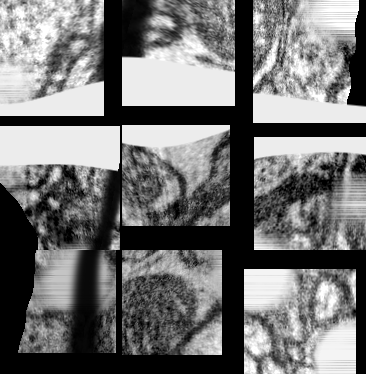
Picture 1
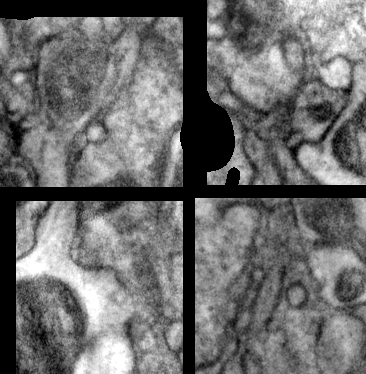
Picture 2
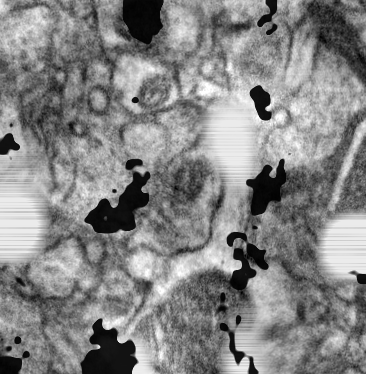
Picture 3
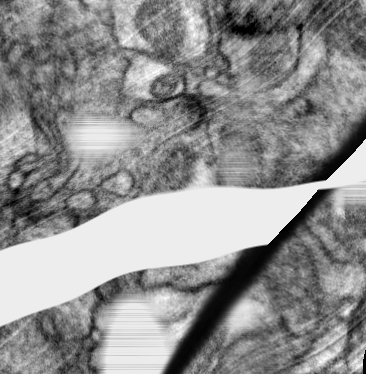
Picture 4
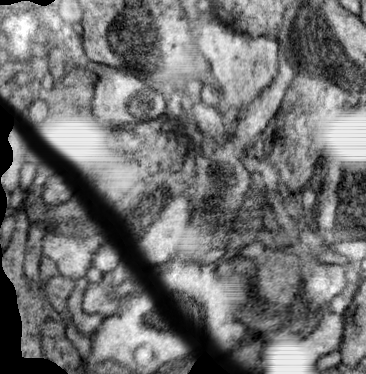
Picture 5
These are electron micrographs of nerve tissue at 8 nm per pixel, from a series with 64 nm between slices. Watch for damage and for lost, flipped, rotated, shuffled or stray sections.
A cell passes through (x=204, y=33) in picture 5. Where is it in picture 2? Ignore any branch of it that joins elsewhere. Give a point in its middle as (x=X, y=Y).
(x=32, y=315)

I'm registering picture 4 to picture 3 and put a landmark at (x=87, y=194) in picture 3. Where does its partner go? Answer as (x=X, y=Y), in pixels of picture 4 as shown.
(x=89, y=173)

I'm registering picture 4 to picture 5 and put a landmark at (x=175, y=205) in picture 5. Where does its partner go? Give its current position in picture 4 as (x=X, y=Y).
(x=197, y=165)

